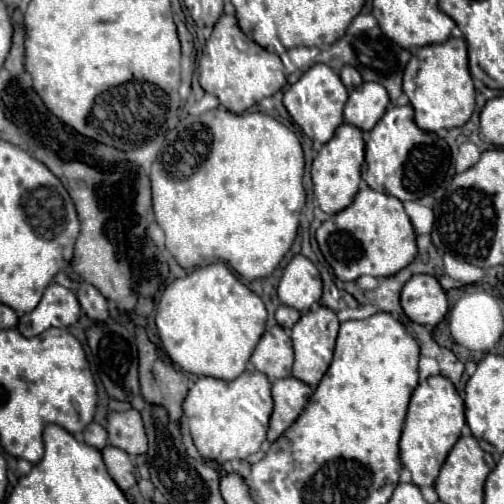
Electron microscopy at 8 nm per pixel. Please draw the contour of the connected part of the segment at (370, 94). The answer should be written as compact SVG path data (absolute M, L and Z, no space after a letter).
M363 82L349 94L345 120L361 130L371 130L389 106L389 94L379 82Z

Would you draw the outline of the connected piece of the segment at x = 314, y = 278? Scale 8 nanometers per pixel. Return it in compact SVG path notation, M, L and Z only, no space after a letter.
M297 254L283 270L277 294L285 306L295 310L309 310L321 298L321 276L315 264Z

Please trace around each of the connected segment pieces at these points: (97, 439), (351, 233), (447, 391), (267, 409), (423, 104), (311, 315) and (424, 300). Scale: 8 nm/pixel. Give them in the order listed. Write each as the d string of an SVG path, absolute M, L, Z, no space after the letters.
M91 422L85 430L83 430L83 440L87 444L91 444L93 448L101 450L107 446L107 430L103 426L99 426L97 422Z
M371 188L359 190L353 204L331 216L331 222L333 226L329 226L329 220L325 220L317 228L315 238L325 260L335 270L335 276L343 282L357 280L363 274L375 278L393 276L417 254L415 232L403 202L385 192L375 192Z
M429 376L419 382L417 390L411 396L405 428L401 436L401 464L413 474L413 484L419 488L433 486L439 474L441 464L445 462L449 450L461 436L461 428L465 424L463 400L457 394L453 382L445 376Z
M249 366L239 378L231 382L201 376L183 400L183 414L199 454L217 462L227 462L233 458L243 460L245 456L255 454L267 436L271 410L271 382L253 366Z
M449 38L441 44L417 48L403 74L403 92L415 110L415 124L421 130L437 132L441 128L463 126L475 110L475 88L467 66L467 44L463 38Z
M319 306L317 310L309 310L299 318L299 322L291 328L291 340L295 348L295 364L293 364L293 376L297 376L301 382L309 384L315 388L323 374L327 372L331 360L333 360L333 350L335 350L335 338L339 330L339 318L337 314L327 308Z
M417 274L401 290L401 306L411 322L437 326L447 314L447 298L435 276Z

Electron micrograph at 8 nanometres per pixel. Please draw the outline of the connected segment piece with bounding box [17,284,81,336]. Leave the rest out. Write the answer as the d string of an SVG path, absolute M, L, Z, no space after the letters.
M49 284L37 308L31 314L23 314L19 318L17 328L23 336L39 336L51 326L73 326L79 320L79 316L81 306L75 292L59 284Z

